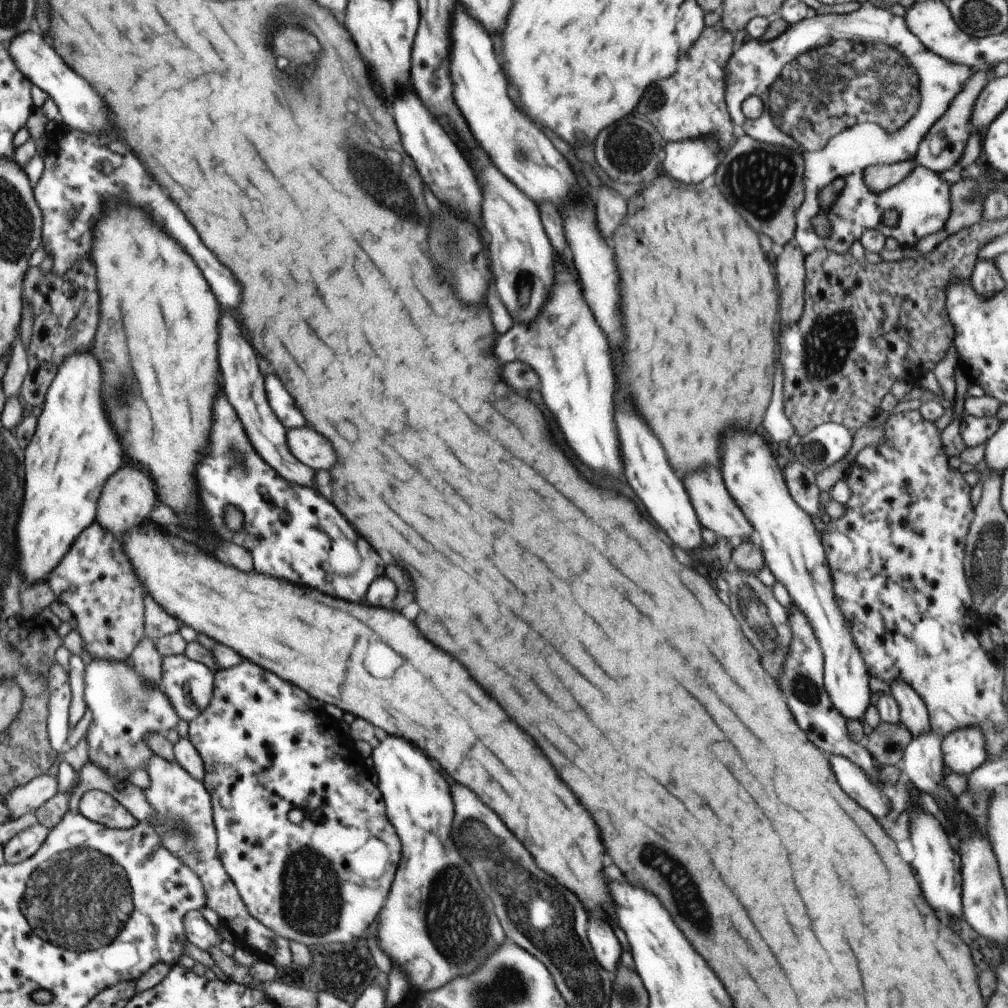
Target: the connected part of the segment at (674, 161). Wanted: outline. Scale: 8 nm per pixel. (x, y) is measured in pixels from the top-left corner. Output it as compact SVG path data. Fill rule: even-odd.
M714 137L672 141L665 146L665 152L660 170L686 184L698 184L714 174L723 154Z

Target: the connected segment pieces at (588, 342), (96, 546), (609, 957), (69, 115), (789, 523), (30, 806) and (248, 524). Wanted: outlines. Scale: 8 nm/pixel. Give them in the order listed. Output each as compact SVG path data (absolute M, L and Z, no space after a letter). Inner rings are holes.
M556 262L556 284L548 292L544 312L532 324L514 324L510 332L498 338L494 354L502 362L520 360L530 364L542 380L542 396L560 424L570 448L590 468L602 474L622 476L620 446L614 426L614 370L606 336L596 324L588 304L582 298L578 280L564 262Z
M94 524L78 535L58 567L47 576L47 583L57 600L69 606L76 618L77 631L81 634L85 649L92 659L125 661L130 652L139 646L144 636L144 603L138 573L132 566L126 550L122 550L121 538L117 538L100 524Z
M590 918L588 922L588 940L594 948L594 954L600 962L600 966L604 970L610 970L614 972L618 962L620 962L620 956L622 956L622 948L620 948L620 942L616 938L616 934L612 932L612 928L602 922L600 918Z
M29 30L24 31L16 35L7 47L10 49L13 60L16 61L22 72L30 78L32 84L36 84L38 88L44 90L46 94L49 94L49 100L56 103L60 114L59 122L63 126L84 132L100 132L106 126L110 126L102 98L88 86L88 82L84 78L74 74L74 70L64 64L64 60L54 52L54 48L46 42L44 36Z
M728 430L720 440L722 476L728 492L760 536L766 566L788 590L792 602L812 625L824 655L823 681L836 710L848 721L860 721L870 706L870 678L843 614L836 604L830 567L810 515L792 498L770 443L761 435Z
M42 774L31 783L16 788L15 791L3 796L3 803L10 811L9 818L17 819L35 812L56 793L58 793L57 778Z
M224 396L216 398L216 428L212 432L212 444L206 448L206 456L196 472L200 502L210 518L212 528L226 542L234 542L250 550L254 560L254 572L264 572L274 578L288 580L298 586L316 588L328 596L342 598L348 602L362 602L368 592L368 586L374 578L384 576L384 562L374 552L374 548L346 522L346 518L334 508L328 492L318 487L302 487L284 480L259 455L252 440L246 436L234 408ZM228 506L240 508L244 514L244 524L238 532L228 530L224 524L224 512Z

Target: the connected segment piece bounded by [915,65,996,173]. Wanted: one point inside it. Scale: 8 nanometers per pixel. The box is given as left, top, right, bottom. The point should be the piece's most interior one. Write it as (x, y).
(942, 147)

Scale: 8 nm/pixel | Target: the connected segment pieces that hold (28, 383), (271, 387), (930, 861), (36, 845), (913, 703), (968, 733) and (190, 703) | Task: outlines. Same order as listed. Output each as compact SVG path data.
M82 259L80 264L76 263L71 270L72 272L68 271L64 276L56 277L52 272L43 273L39 267L32 267L32 270L28 272L26 284L24 284L24 298L32 302L36 314L27 353L28 372L24 377L20 392L20 396L30 406L43 406L57 370L70 355L90 351L96 328L100 322L100 296L98 296L94 266L88 260Z
M274 374L266 378L266 394L268 394L267 399L274 414L286 429L300 428L300 426L306 424L306 420L304 420L302 412L298 410L296 402L290 398L286 388L282 386L282 382Z
M908 783L910 796L907 802L907 809L910 812L910 838L914 846L914 860L912 868L922 880L922 894L926 902L938 910L946 910L950 916L960 916L963 912L960 892L962 892L962 874L960 874L960 854L950 846L950 838L942 824L934 818L934 815L924 812L920 807L919 790L912 784Z
M35 824L3 845L5 862L15 865L28 860L41 846L48 836L49 830L40 824Z
M900 678L893 680L890 686L892 694L899 704L900 724L908 729L913 737L928 733L931 730L929 712L920 696L914 692L914 689L908 683Z
M980 727L957 728L942 738L941 749L946 767L968 776L988 760L985 734Z
M185 653L164 658L160 688L168 696L180 718L190 722L202 715L211 704L215 692L214 672L204 664L190 660Z

